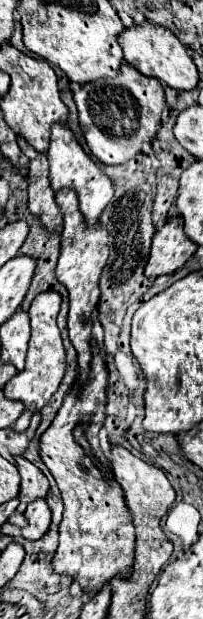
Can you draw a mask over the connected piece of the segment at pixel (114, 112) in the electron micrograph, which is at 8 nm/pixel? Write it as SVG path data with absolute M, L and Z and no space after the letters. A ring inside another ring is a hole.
M127 62L121 64L117 78L103 78L83 84L73 96L77 102L79 124L85 134L87 146L91 154L107 166L123 164L137 156L141 152L141 144L153 140L157 122L161 124L161 112L165 108L161 82L143 76Z

